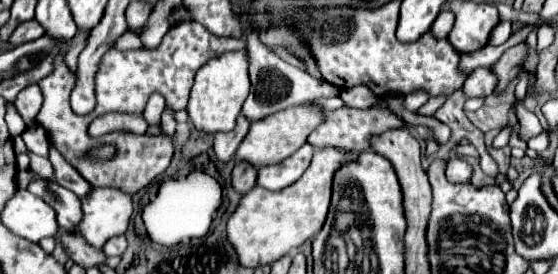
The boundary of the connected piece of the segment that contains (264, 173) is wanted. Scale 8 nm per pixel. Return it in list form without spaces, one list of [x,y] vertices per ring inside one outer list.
[[[305,143],[295,155],[287,157],[283,163],[261,167],[257,173],[257,185],[265,187],[269,191],[281,191],[281,189],[289,187],[291,183],[295,183],[311,163],[313,153],[309,147],[311,145]]]

